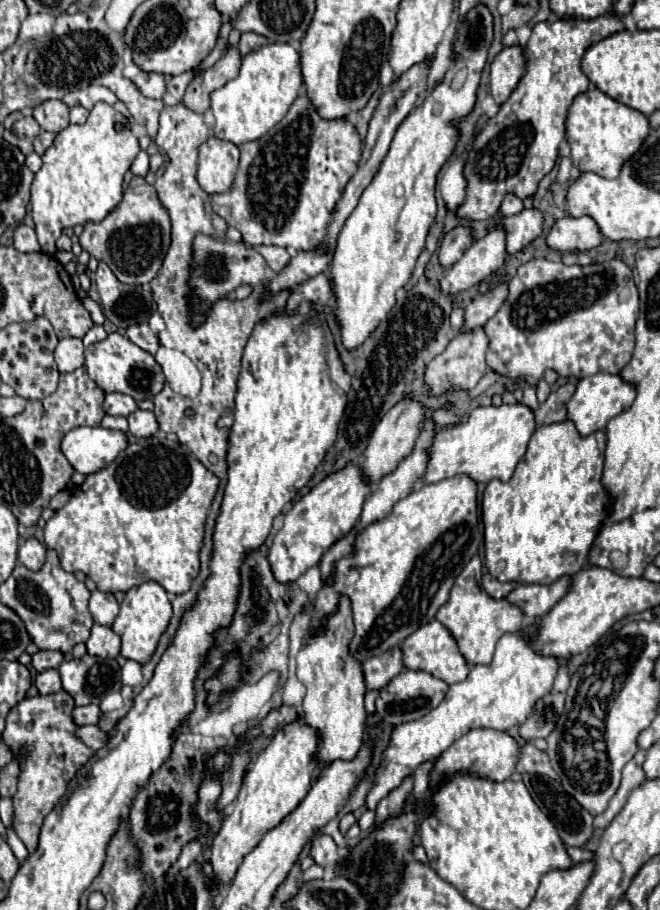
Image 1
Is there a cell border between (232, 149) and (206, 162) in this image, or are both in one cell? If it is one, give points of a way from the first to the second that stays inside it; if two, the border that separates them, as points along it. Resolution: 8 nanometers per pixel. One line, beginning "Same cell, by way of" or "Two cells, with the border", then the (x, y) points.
Same cell, by way of (227, 146), (212, 169)

